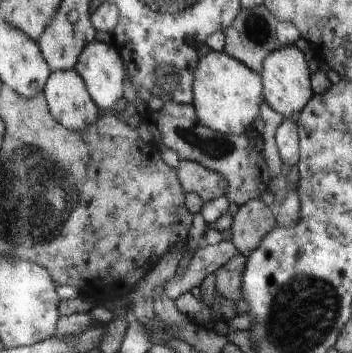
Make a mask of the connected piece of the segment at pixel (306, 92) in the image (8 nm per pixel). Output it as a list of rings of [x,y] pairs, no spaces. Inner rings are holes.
[[[296,45],[280,46],[275,52],[264,60],[263,72],[265,97],[268,99],[267,105],[282,115],[284,119],[297,116],[299,111],[309,103],[313,92],[312,85],[309,85],[309,69],[307,69],[307,59],[299,51]]]

